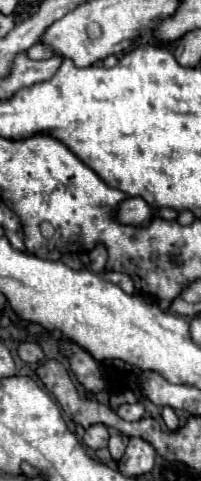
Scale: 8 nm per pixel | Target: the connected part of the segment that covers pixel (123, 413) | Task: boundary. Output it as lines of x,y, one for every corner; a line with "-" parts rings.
134,403
134,405
120,405
116,413
118,413
124,421
140,421
140,419
146,415
146,409
144,409
144,405

